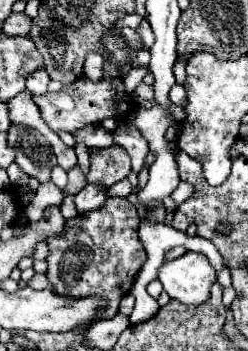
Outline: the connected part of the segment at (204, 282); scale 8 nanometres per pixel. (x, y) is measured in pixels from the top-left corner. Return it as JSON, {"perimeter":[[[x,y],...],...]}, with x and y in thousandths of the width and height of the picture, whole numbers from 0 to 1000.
{"perimeter":[[[758,715],[718,738],[669,744],[637,772],[637,801],[694,852],[750,869],[806,869],[847,846],[871,772],[815,721]]]}

